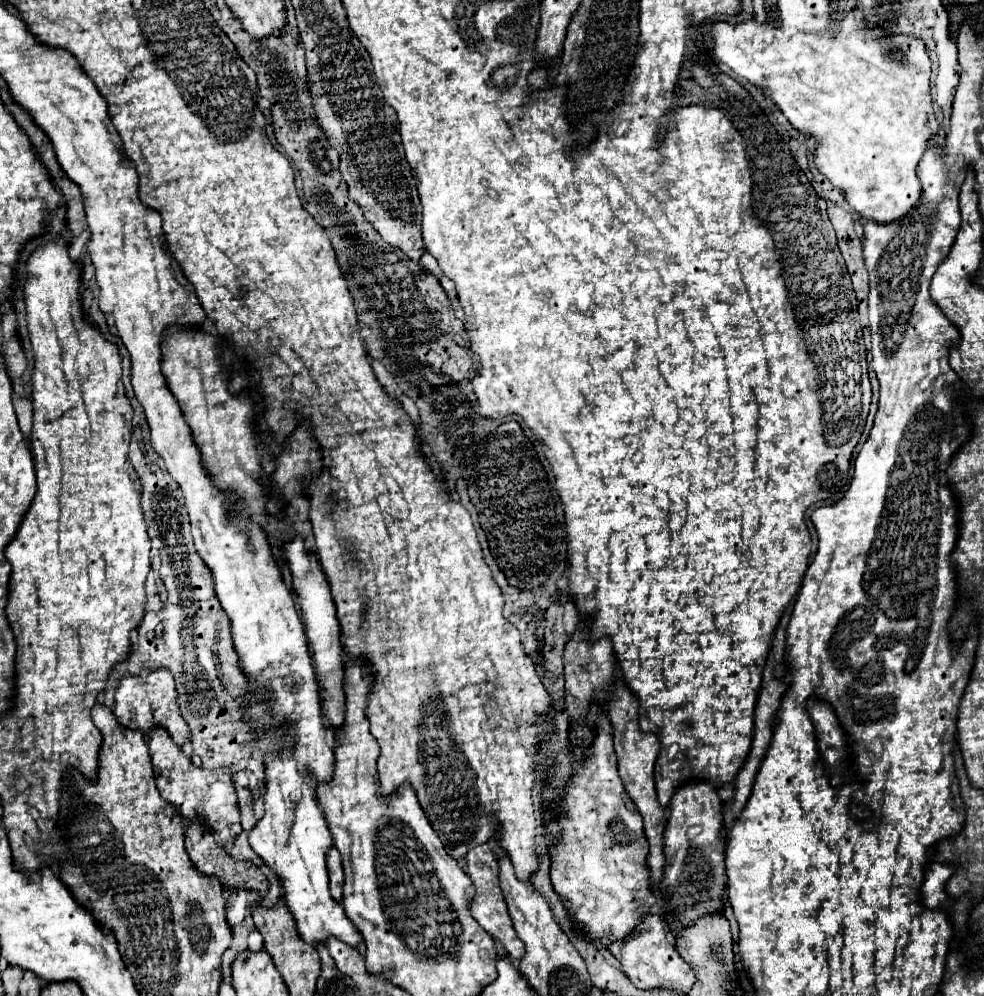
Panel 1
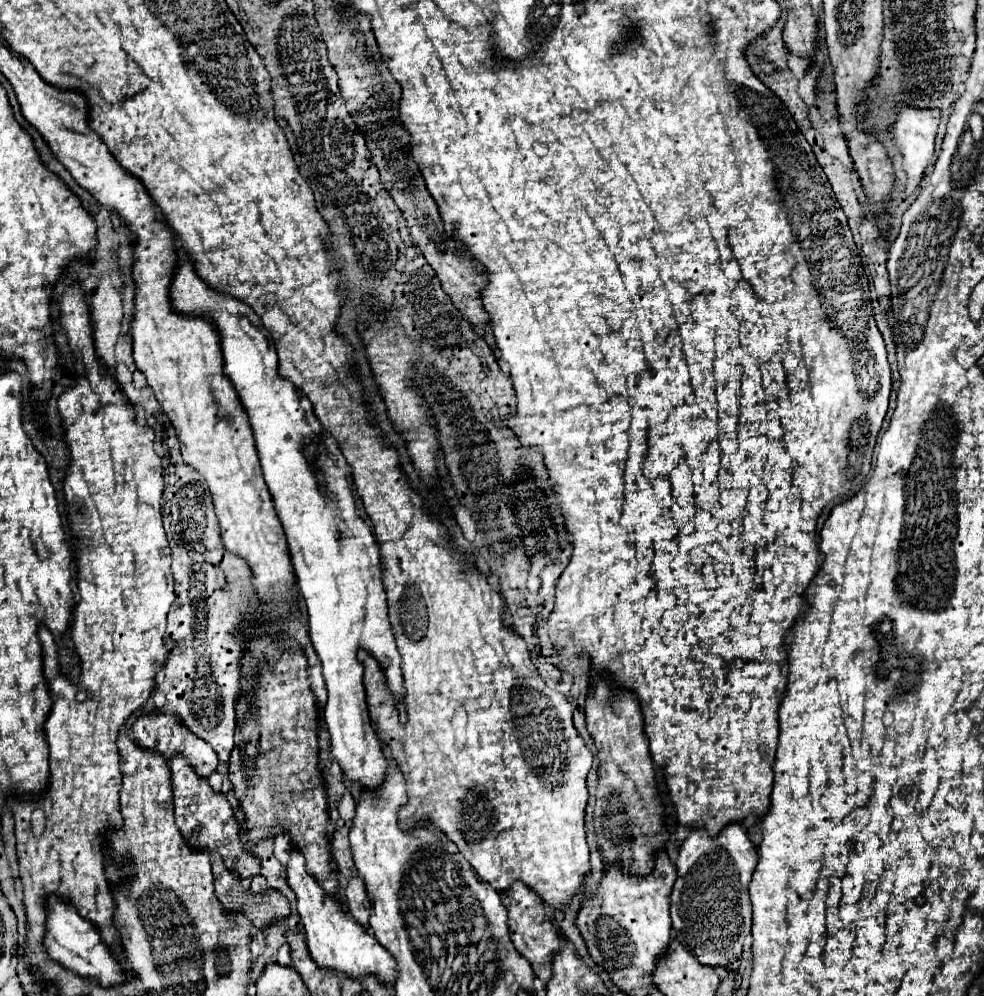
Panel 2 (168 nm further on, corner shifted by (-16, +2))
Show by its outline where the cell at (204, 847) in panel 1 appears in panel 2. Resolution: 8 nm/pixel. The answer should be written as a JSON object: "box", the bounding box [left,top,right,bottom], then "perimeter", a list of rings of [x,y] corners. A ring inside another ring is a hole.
{"box":[210,853,290,927],"perimeter":[[[210,853],[212,863],[218,863],[214,871],[220,871],[214,879],[216,897],[224,905],[226,911],[244,911],[244,915],[256,927],[266,927],[274,919],[290,915],[290,903],[278,889],[266,889],[266,893],[252,893],[244,889],[240,877],[236,877],[230,869],[224,867],[222,857],[218,853]]]}

